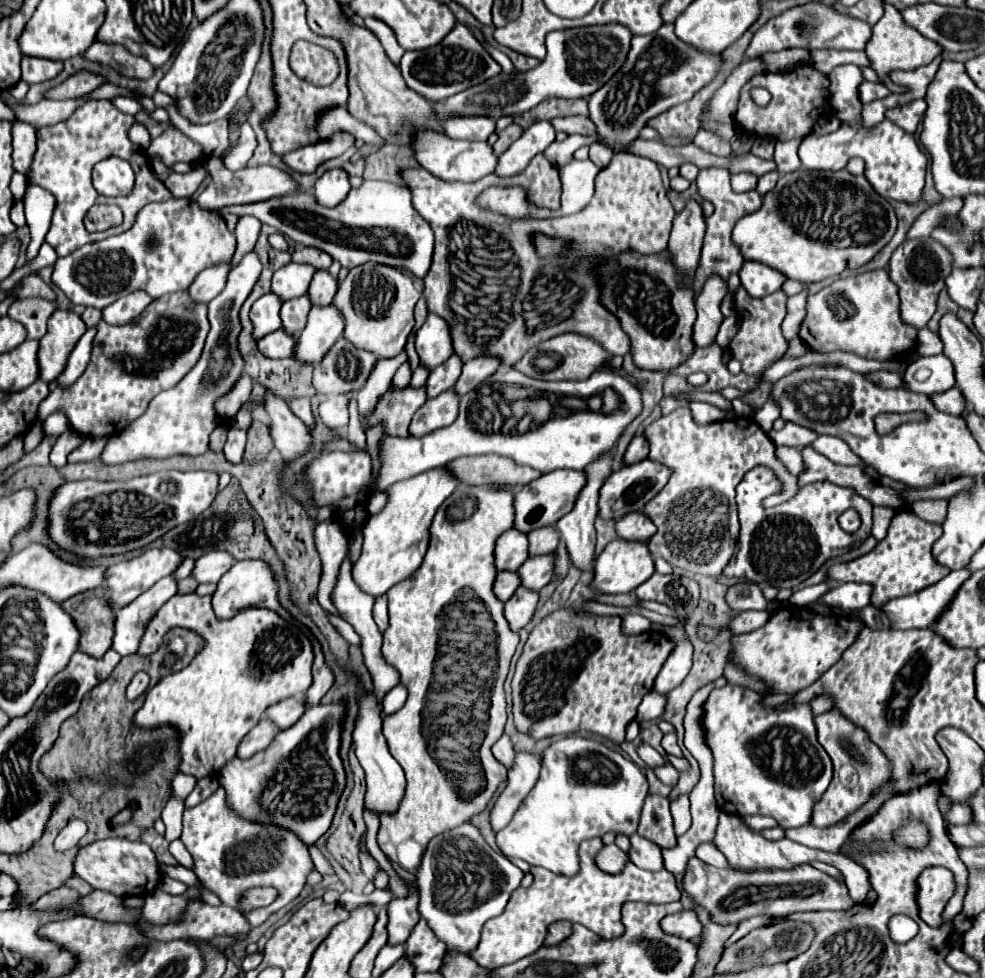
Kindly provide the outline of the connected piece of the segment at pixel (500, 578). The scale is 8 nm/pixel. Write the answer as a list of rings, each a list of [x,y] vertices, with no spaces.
[[[503,572],[497,574],[495,584],[493,584],[493,592],[501,602],[507,602],[513,592],[519,588],[519,578],[515,578],[515,572]]]

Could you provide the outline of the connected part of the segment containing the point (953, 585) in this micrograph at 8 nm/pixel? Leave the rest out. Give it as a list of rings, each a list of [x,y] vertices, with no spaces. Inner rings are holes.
[[[953,570],[939,582],[927,586],[925,590],[919,590],[917,594],[887,600],[881,610],[891,618],[891,626],[895,630],[929,628],[943,612],[943,606],[951,602],[951,594],[955,594],[955,590],[967,576],[969,570]]]

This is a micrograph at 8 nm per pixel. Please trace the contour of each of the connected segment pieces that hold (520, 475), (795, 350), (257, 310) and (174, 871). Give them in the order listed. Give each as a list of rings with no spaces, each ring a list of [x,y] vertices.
[[[497,454],[487,456],[467,456],[467,458],[455,458],[449,464],[449,472],[463,484],[469,486],[483,486],[483,484],[513,484],[513,486],[525,486],[533,478],[539,478],[541,472],[519,466],[511,462],[511,458],[503,458]]]
[[[793,338],[793,340],[789,340],[789,348],[787,348],[787,352],[779,358],[779,360],[785,360],[785,358],[799,358],[799,356],[803,356],[803,354],[807,354],[807,344],[801,340],[801,338]]]
[[[265,294],[261,296],[253,306],[251,306],[251,324],[253,324],[253,338],[259,340],[269,332],[275,332],[281,328],[281,318],[279,318],[279,308],[281,300],[275,294]]]
[[[159,864],[159,870],[163,872],[163,874],[167,874],[169,878],[175,878],[175,880],[181,880],[181,882],[185,882],[189,888],[193,888],[199,880],[197,880],[197,876],[195,876],[195,872],[193,870],[189,870],[189,868],[185,868],[185,866],[169,866],[169,864]]]

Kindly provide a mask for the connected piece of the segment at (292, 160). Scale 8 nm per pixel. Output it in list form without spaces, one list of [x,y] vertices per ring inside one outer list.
[[[335,132],[327,140],[319,140],[315,144],[301,146],[299,150],[293,150],[285,154],[285,162],[293,172],[299,174],[311,174],[317,170],[319,164],[341,156],[345,150],[349,150],[355,144],[355,136],[349,132]]]

